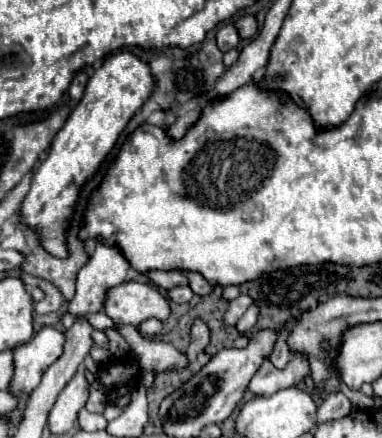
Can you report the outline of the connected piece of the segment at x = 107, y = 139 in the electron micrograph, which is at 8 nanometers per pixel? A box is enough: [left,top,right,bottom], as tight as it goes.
[20,51,156,257]

